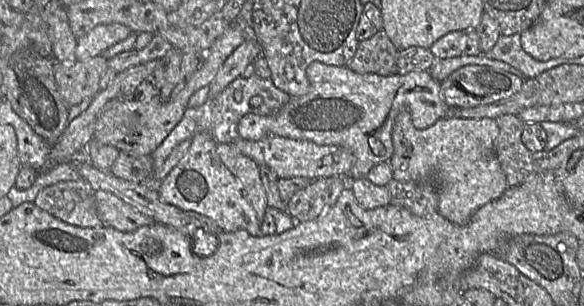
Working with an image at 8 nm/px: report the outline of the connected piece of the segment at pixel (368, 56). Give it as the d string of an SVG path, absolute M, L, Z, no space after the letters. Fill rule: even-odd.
M382 31L366 40L359 41L353 58L346 67L355 73L372 73L380 76L397 74L398 49Z

